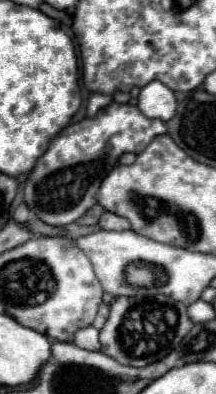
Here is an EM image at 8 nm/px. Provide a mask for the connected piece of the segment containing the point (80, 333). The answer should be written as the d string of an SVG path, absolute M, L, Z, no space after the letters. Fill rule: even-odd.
M88 325L84 329L78 329L74 333L74 345L88 349L88 351L100 351L100 341L98 341L98 329Z

